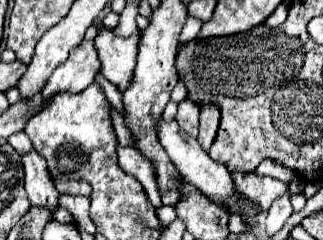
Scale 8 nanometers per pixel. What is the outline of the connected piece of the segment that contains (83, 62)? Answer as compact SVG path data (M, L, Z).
M81 41L69 53L69 59L53 71L51 79L47 81L41 93L43 97L49 97L59 91L69 91L69 93L85 91L85 87L89 87L95 81L99 69L101 69L101 63L93 43Z

